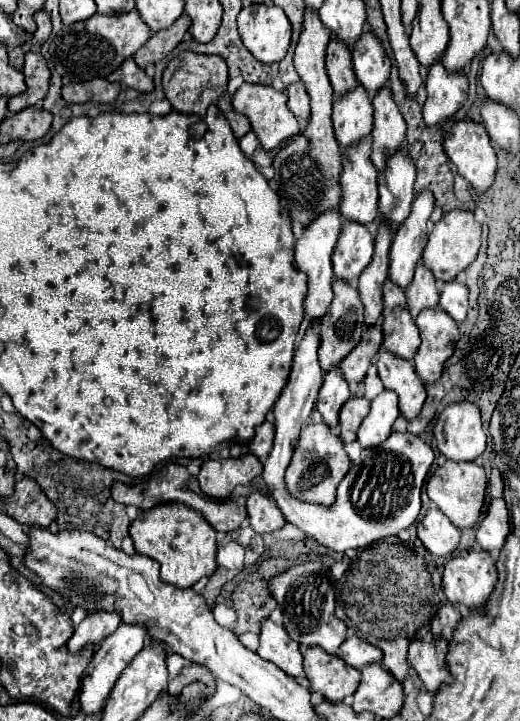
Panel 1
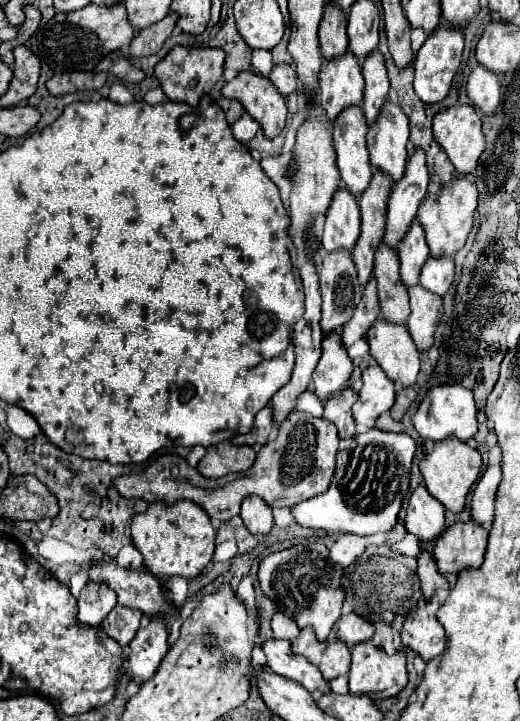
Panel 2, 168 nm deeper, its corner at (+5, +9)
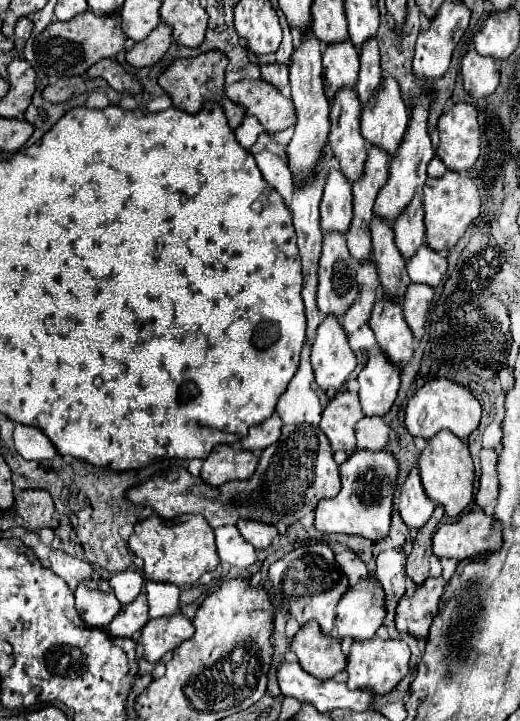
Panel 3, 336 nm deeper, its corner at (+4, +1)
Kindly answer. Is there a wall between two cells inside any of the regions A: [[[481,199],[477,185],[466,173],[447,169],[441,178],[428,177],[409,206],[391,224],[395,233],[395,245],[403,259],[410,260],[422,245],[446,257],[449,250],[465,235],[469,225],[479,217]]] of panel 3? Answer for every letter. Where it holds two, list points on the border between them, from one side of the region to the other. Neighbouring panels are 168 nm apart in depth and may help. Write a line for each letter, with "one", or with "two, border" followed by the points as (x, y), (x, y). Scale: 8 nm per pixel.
A: two, border (421, 190), (423, 217), (425, 244)

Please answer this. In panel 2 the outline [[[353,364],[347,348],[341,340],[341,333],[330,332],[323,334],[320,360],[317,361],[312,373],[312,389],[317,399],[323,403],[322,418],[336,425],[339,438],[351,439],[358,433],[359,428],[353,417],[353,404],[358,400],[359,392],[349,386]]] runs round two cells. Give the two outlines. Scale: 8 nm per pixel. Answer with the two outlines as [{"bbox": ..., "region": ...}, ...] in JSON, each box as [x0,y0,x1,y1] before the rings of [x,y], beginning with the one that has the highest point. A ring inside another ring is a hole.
[{"bbox":[312,332,353,403],"region":[[[330,332],[328,334],[323,334],[320,360],[317,361],[314,373],[312,373],[312,389],[317,399],[325,403],[329,400],[331,395],[347,387],[351,382],[350,376],[353,372],[352,368],[352,360],[348,354],[347,348],[344,347],[342,343],[341,333]]]},{"bbox":[322,385,359,439],"region":[[[349,385],[343,390],[331,395],[329,400],[323,403],[322,418],[336,425],[339,438],[351,439],[358,433],[359,428],[353,417],[353,404],[358,400],[359,392]]]}]

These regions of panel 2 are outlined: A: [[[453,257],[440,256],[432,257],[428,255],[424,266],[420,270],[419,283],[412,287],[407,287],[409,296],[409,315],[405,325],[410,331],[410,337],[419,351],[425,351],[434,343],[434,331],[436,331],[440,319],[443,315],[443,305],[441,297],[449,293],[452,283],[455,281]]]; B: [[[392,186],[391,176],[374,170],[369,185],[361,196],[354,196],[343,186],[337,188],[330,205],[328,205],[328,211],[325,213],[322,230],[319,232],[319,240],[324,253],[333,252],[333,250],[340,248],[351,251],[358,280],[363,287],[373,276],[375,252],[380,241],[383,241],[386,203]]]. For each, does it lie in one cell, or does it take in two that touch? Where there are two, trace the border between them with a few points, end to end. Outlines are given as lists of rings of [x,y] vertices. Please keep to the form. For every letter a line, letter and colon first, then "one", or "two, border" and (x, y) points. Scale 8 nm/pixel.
A: two, border (418, 283), (429, 291), (433, 291), (441, 296)
B: two, border (357, 197), (360, 230), (351, 250)

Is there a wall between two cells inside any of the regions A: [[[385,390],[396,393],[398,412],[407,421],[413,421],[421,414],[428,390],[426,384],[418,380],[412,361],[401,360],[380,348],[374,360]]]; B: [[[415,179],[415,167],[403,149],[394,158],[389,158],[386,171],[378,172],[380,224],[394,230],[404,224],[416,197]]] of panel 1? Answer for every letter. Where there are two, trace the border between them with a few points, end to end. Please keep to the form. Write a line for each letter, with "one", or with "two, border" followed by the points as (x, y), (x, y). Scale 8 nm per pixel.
A: one
B: one

